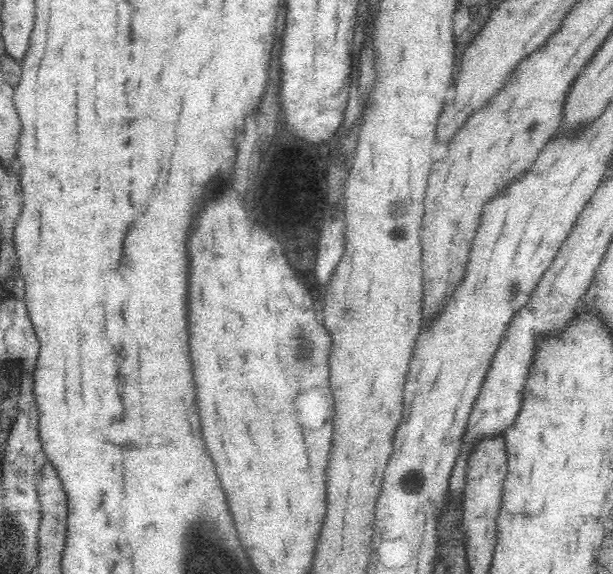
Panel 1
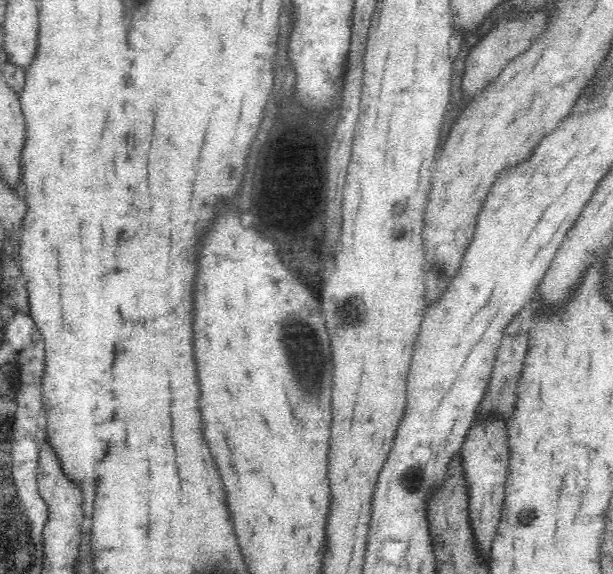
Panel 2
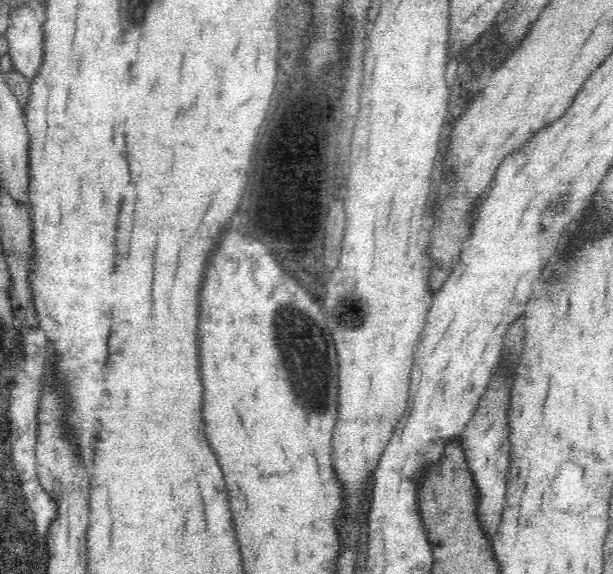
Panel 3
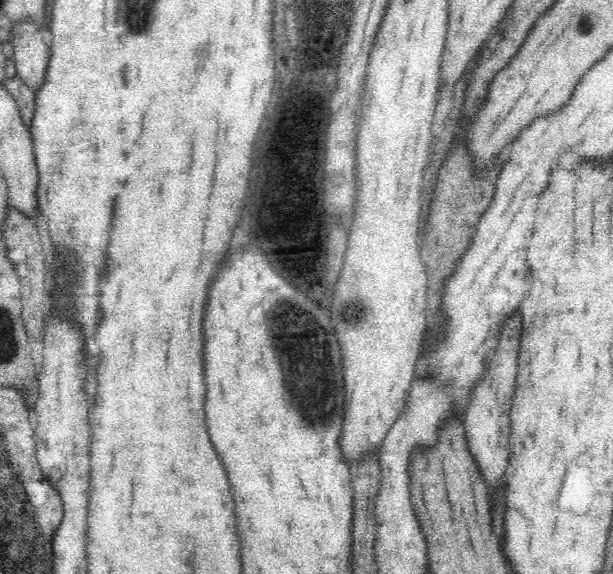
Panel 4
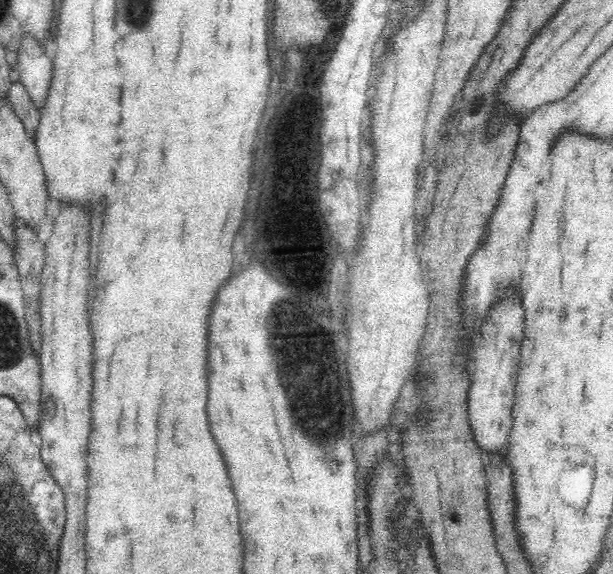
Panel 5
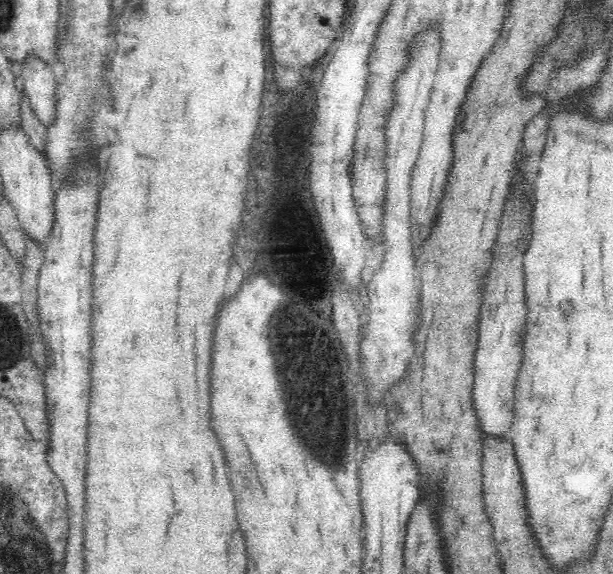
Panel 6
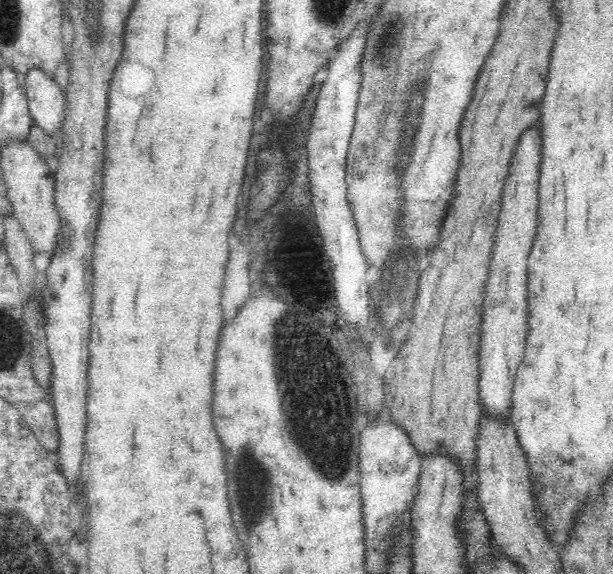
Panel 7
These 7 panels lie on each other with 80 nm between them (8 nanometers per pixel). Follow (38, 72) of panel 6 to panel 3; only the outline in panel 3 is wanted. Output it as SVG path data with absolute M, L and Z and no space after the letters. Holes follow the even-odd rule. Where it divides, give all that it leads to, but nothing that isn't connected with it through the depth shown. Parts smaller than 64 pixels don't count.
M23 7L12 12L4 35L9 43L13 69L32 82L44 62L44 31L32 8Z

